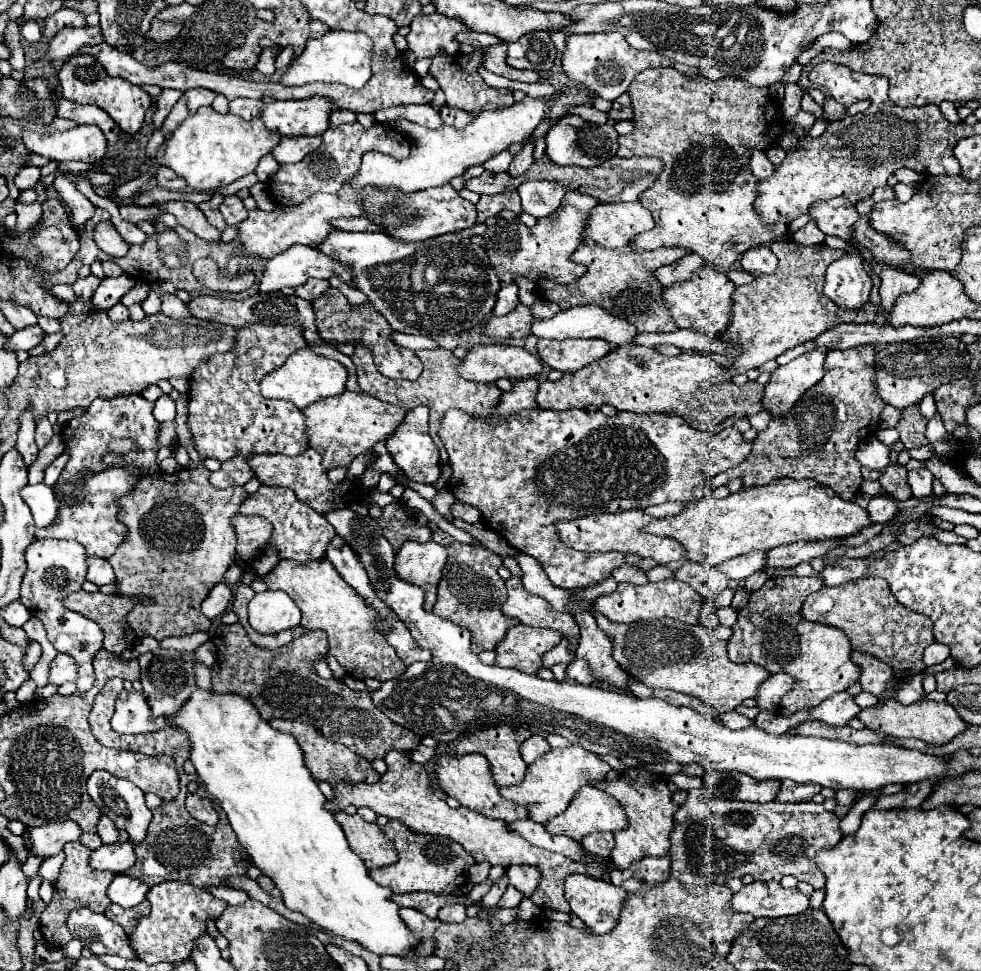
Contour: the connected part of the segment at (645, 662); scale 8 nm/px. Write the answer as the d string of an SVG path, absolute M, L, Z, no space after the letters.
M594 609L592 615L596 615L598 625L612 637L616 663L634 679L654 689L672 689L698 697L718 713L734 711L744 699L756 697L758 685L770 677L766 669L754 663L732 663L726 653L726 641L718 641L704 625L686 625L668 617L618 625Z

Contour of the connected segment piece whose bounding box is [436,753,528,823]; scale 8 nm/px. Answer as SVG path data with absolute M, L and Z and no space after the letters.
M468 753L462 757L456 755L442 755L436 759L436 777L438 777L438 785L440 789L448 795L458 799L464 807L478 811L490 819L502 819L502 821L514 821L514 819L526 819L526 809L522 805L510 803L508 799L502 799L498 795L498 787L492 781L490 775L490 767L486 757L478 755L478 753Z

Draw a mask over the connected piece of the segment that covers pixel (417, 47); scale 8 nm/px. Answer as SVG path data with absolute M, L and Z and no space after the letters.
M418 15L410 25L410 33L406 37L410 51L422 57L436 57L440 53L456 55L460 51L460 43L456 35L462 31L470 31L460 19L448 19L446 15Z

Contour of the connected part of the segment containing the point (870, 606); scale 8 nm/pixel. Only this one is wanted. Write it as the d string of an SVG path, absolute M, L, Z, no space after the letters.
M870 575L838 587L822 587L818 593L806 597L800 613L806 621L830 625L844 631L852 643L852 649L876 655L896 673L918 675L926 669L926 665L922 663L922 651L930 643L934 643L932 621L900 605L892 595L886 579L882 577Z

